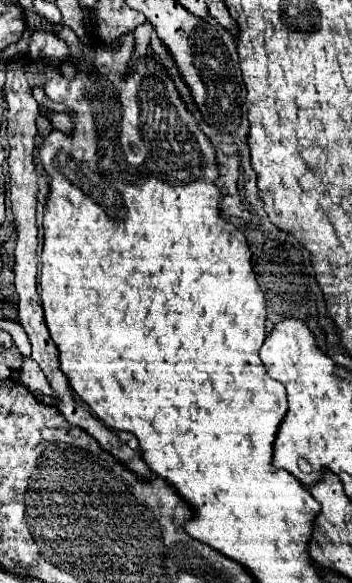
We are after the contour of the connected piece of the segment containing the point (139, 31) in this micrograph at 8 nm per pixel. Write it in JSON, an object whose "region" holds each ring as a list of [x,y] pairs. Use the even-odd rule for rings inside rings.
{"region":[[[148,20],[143,25],[138,26],[134,31],[135,51],[133,53],[132,62],[144,57],[148,53],[147,48],[150,43],[152,31],[153,26]]]}

